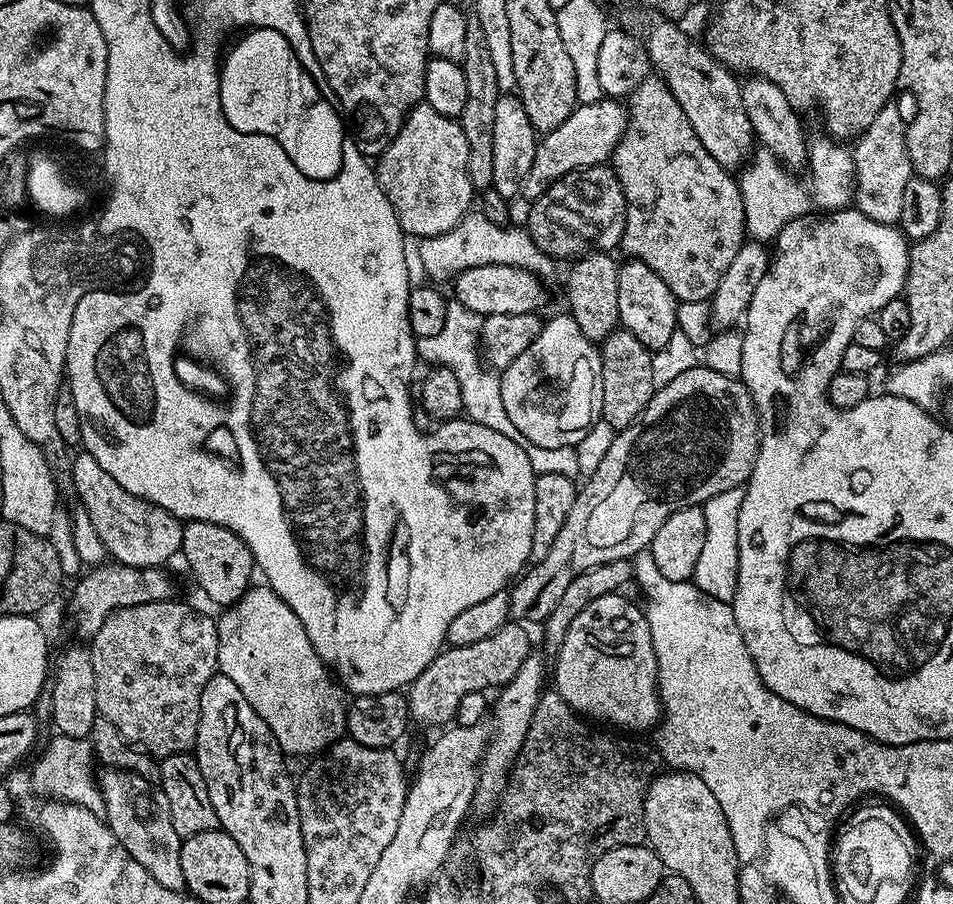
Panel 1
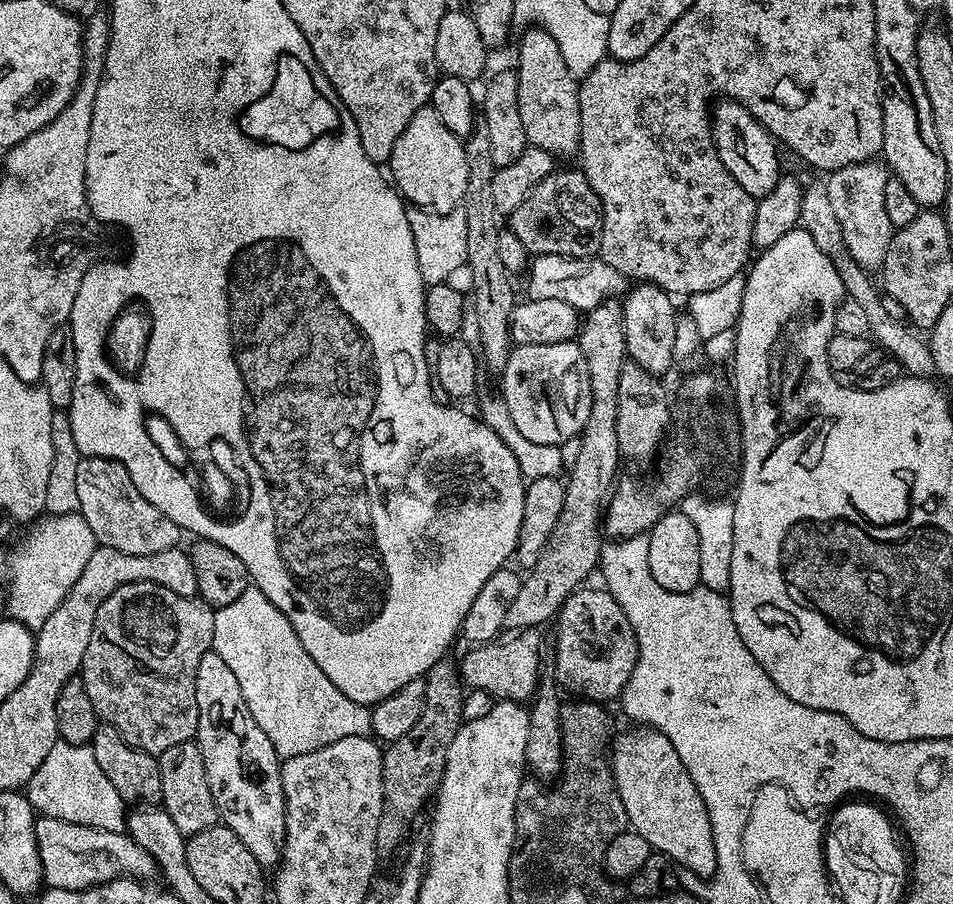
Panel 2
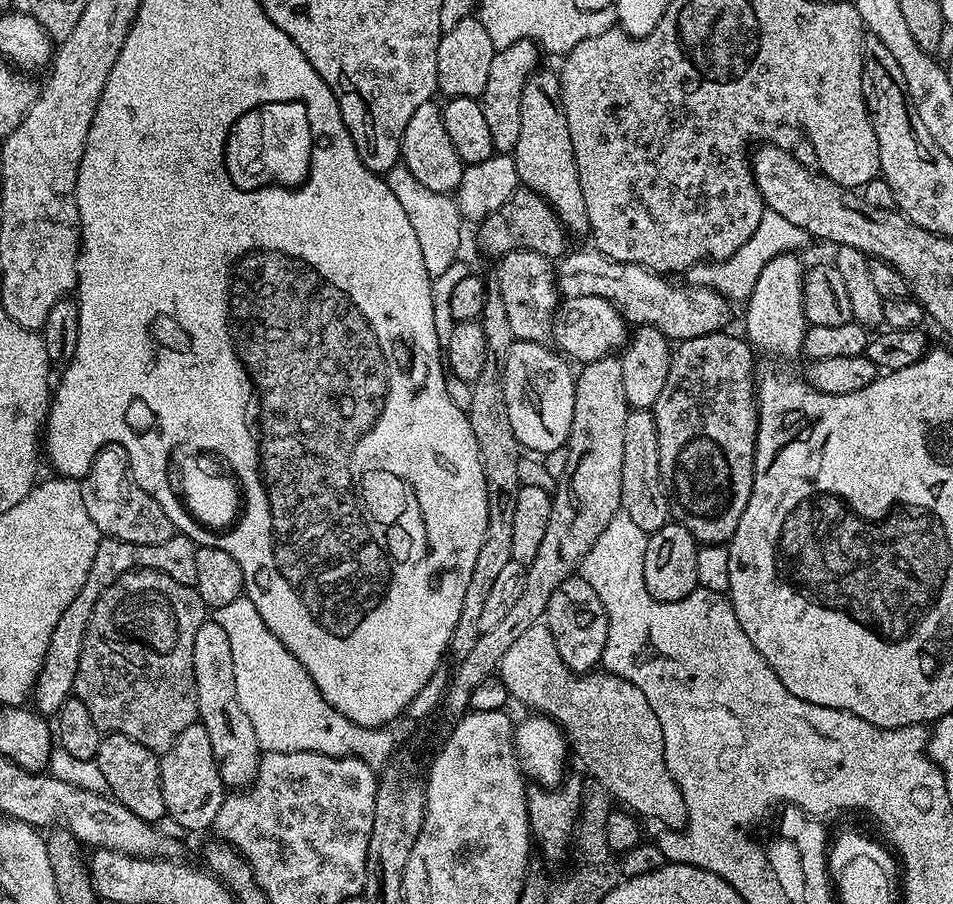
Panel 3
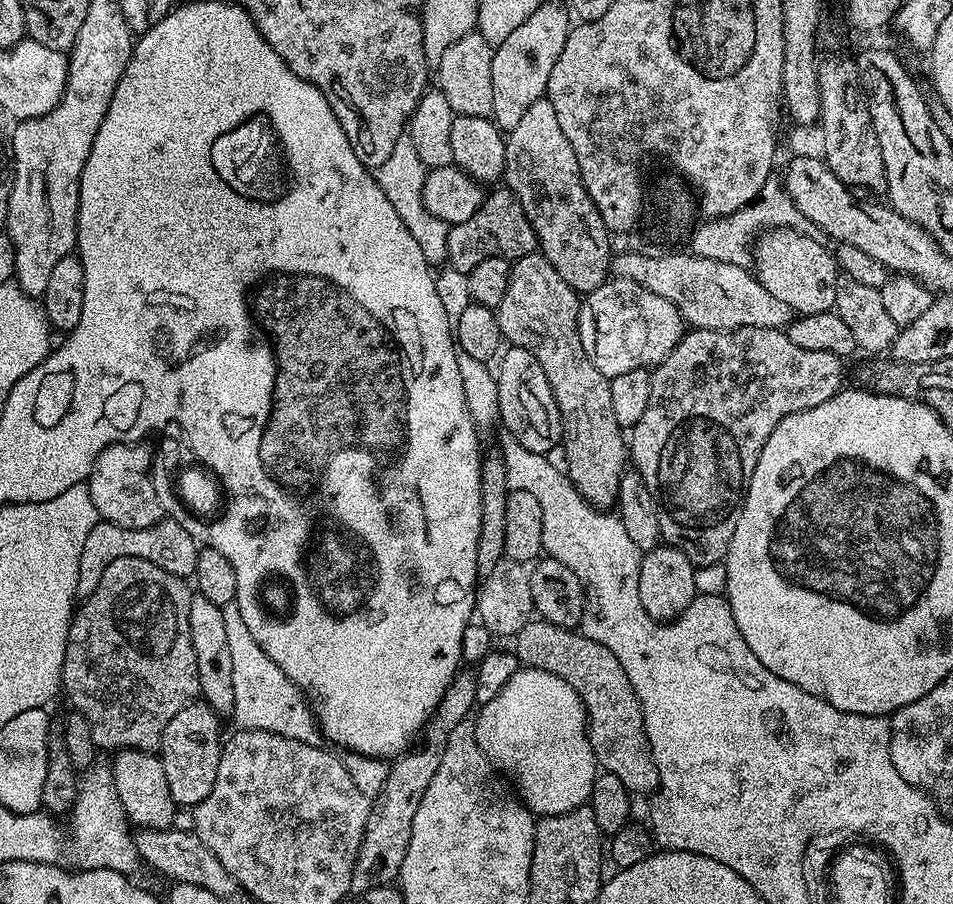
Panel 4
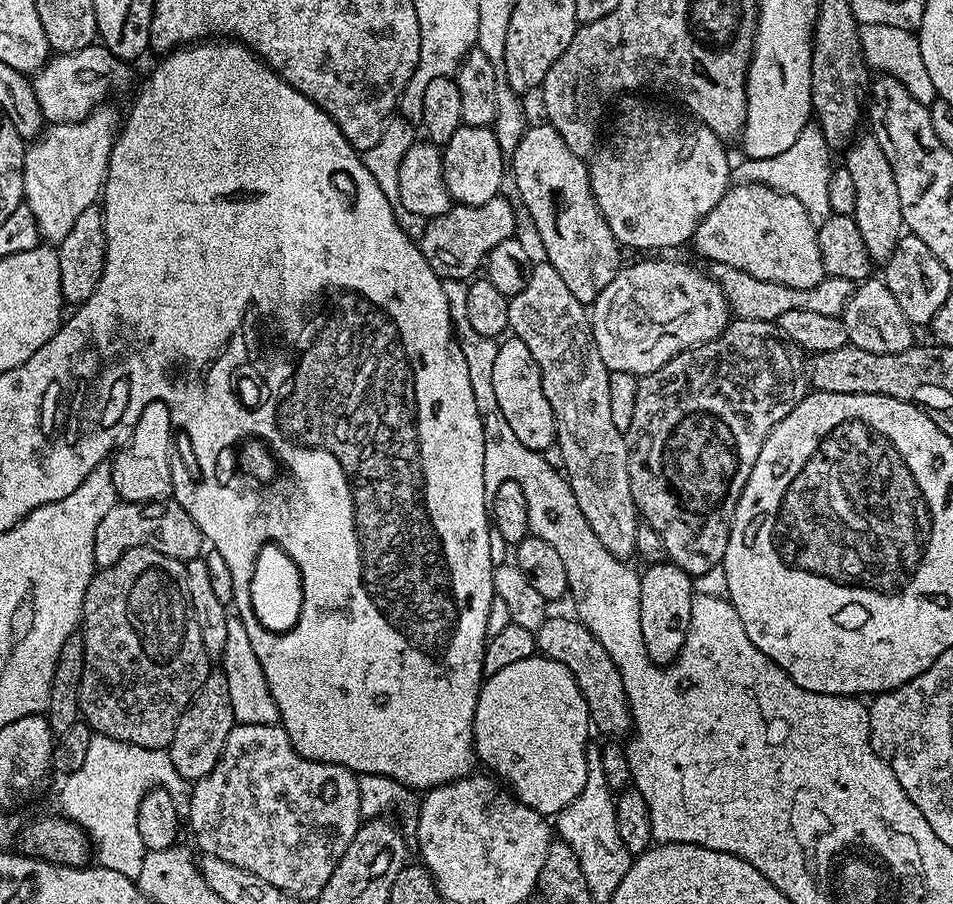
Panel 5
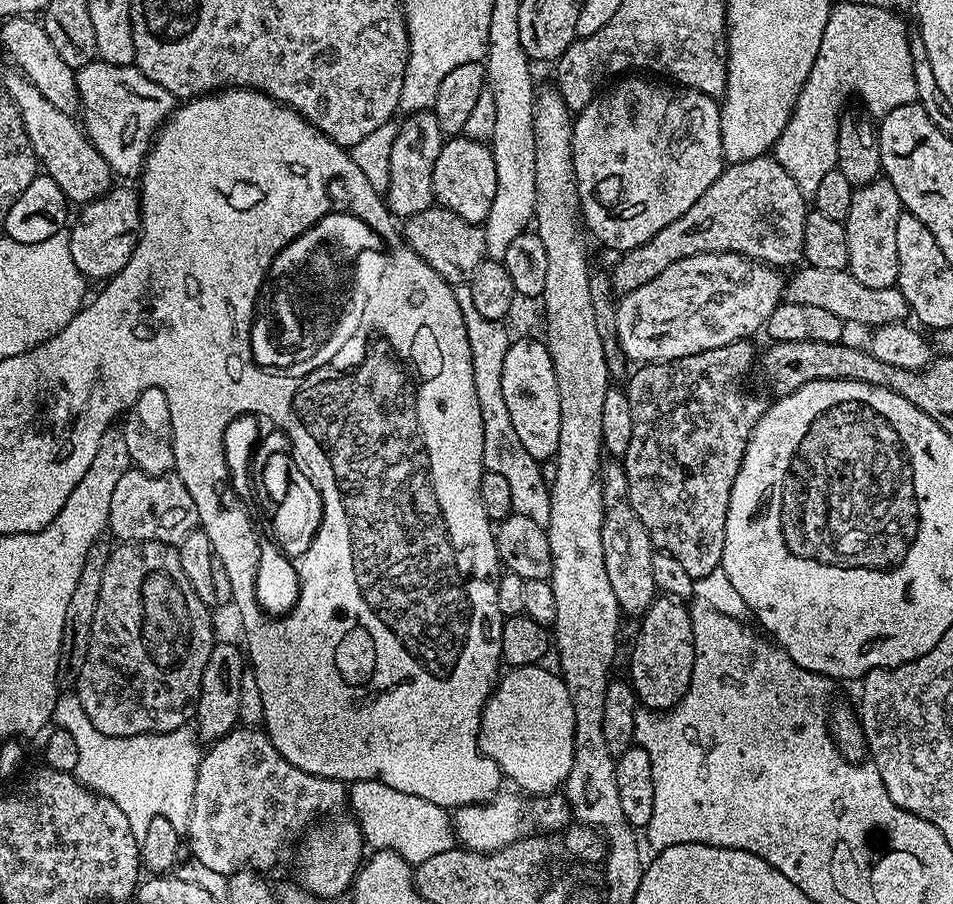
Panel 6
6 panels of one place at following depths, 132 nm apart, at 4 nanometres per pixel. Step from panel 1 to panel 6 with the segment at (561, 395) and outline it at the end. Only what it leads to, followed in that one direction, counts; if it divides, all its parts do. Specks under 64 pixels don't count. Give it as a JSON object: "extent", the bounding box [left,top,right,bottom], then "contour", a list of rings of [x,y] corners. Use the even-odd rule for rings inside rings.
{"extent":[502,340,560,460],"contour":[[[516,340],[509,343],[506,362],[502,366],[502,394],[506,401],[506,414],[514,422],[518,442],[526,446],[526,454],[535,460],[551,460],[558,450],[558,430],[560,429],[560,391],[558,378],[554,374],[554,364],[548,354],[548,345],[540,340]]]}

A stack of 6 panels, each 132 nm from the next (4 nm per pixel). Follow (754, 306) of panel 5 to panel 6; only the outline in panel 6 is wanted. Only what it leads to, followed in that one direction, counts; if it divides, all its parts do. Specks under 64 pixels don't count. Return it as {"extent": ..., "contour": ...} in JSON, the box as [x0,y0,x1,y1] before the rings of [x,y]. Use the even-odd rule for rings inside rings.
{"extent":[786,266,910,325],"contour":[[[804,266],[796,271],[800,270],[801,272],[790,276],[786,284],[786,299],[790,302],[802,302],[806,306],[824,307],[849,325],[895,324],[903,321],[909,315],[910,309],[906,298],[895,286],[874,290],[870,286],[862,286],[862,282],[858,282],[858,278],[854,278],[846,270],[835,272],[834,270],[818,270],[811,266]]]}

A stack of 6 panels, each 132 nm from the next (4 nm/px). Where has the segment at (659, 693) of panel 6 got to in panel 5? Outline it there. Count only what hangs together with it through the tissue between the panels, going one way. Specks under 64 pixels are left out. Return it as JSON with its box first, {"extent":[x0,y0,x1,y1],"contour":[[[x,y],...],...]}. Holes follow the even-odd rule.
{"extent":[640,564,694,664],"contour":[[[649,564],[640,572],[640,625],[646,654],[656,664],[670,664],[682,650],[690,630],[694,580],[677,564]]]}

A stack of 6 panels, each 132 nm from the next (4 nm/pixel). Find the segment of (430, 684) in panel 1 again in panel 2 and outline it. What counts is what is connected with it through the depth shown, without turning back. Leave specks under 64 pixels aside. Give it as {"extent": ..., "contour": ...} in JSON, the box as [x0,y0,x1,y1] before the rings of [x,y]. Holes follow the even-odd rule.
{"extent":[458,628,542,701],"contour":[[[525,628],[515,634],[491,640],[489,644],[469,647],[464,661],[461,659],[458,664],[461,681],[469,689],[486,690],[497,701],[531,701],[532,697],[536,695],[536,683],[540,681],[542,667],[540,634],[537,629]]]}

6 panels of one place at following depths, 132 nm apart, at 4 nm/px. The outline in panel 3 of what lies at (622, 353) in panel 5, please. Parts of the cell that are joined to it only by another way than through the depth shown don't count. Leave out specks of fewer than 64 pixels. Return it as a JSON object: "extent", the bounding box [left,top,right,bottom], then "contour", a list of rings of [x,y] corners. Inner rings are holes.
{"extent":[552,296,629,365],"contour":[[[569,296],[561,299],[556,310],[556,319],[552,322],[552,340],[555,347],[565,357],[573,361],[580,360],[581,365],[619,353],[629,335],[629,325],[618,309],[606,298],[597,296]]]}

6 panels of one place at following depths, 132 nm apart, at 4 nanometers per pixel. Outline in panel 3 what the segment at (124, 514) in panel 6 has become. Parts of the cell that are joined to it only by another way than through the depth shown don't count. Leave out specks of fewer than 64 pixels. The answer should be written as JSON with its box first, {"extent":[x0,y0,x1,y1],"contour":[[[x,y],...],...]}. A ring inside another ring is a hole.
{"extent":[30,534,198,714],"contour":[[[179,534],[166,538],[166,542],[158,542],[158,546],[138,546],[134,542],[101,539],[98,554],[94,554],[94,562],[90,562],[86,582],[82,582],[82,590],[74,594],[74,602],[66,606],[62,618],[58,618],[58,626],[54,626],[50,634],[50,646],[46,646],[46,658],[42,662],[42,670],[38,674],[35,686],[32,687],[30,697],[36,712],[55,714],[73,695],[72,687],[78,674],[78,658],[82,658],[82,642],[86,638],[86,626],[90,626],[90,614],[94,614],[94,606],[106,590],[106,586],[122,578],[122,574],[135,572],[138,568],[153,568],[156,572],[174,578],[174,582],[195,585],[198,578],[197,547],[198,545],[189,536]]]}

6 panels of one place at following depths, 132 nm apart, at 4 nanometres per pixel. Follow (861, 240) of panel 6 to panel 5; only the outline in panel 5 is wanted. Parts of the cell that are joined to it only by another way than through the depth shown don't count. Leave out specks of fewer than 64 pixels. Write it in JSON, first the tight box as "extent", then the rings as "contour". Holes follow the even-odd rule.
{"extent":[842,134,905,266],"contour":[[[871,134],[862,136],[853,139],[848,145],[843,153],[845,156],[842,164],[854,177],[854,195],[858,197],[855,217],[858,230],[862,233],[866,244],[866,254],[870,254],[870,258],[882,266],[890,258],[890,254],[894,254],[896,241],[905,231],[904,219],[902,206],[898,202],[898,186],[894,182],[894,170],[886,154],[882,154],[882,146],[878,146],[875,136]]]}

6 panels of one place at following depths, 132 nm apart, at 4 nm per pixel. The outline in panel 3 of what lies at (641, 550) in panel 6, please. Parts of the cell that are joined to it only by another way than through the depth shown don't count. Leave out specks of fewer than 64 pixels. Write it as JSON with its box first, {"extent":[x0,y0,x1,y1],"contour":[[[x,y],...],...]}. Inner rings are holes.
{"extent":[496,251,560,345],"contour":[[[511,251],[498,261],[496,270],[496,290],[505,303],[506,318],[510,321],[510,330],[513,337],[526,342],[538,342],[547,345],[552,340],[552,322],[556,319],[556,310],[559,307],[560,295],[556,287],[555,269],[549,257],[534,254],[532,251]]]}

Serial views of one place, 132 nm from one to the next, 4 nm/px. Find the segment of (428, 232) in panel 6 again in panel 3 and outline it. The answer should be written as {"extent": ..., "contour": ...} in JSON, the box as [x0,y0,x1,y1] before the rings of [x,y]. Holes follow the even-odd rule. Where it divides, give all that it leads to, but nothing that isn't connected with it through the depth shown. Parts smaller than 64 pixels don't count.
{"extent":[478,186,566,258],"contour":[[[523,186],[516,189],[510,202],[498,206],[498,210],[494,210],[494,214],[479,221],[478,228],[480,228],[480,248],[484,252],[489,252],[494,256],[493,258],[501,258],[510,254],[511,251],[518,250],[532,251],[534,254],[549,258],[563,257],[566,252],[566,247],[564,248],[565,233],[551,207],[543,196],[539,196],[537,192],[531,192],[529,188]]]}

